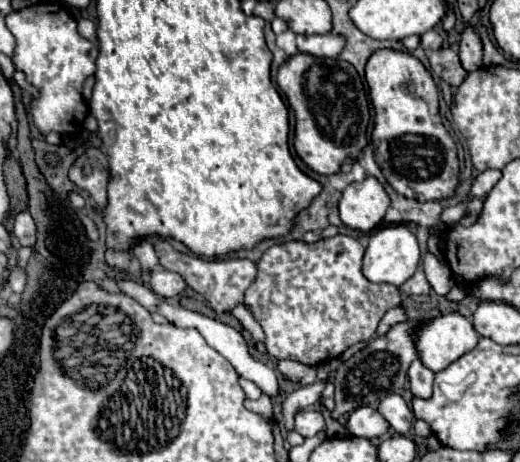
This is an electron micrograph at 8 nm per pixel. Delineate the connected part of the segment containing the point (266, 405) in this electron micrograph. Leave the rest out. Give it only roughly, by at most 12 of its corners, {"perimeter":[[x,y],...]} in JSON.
{"perimeter":[[268,395],[256,401],[246,399],[250,411],[272,417],[272,401]]}

